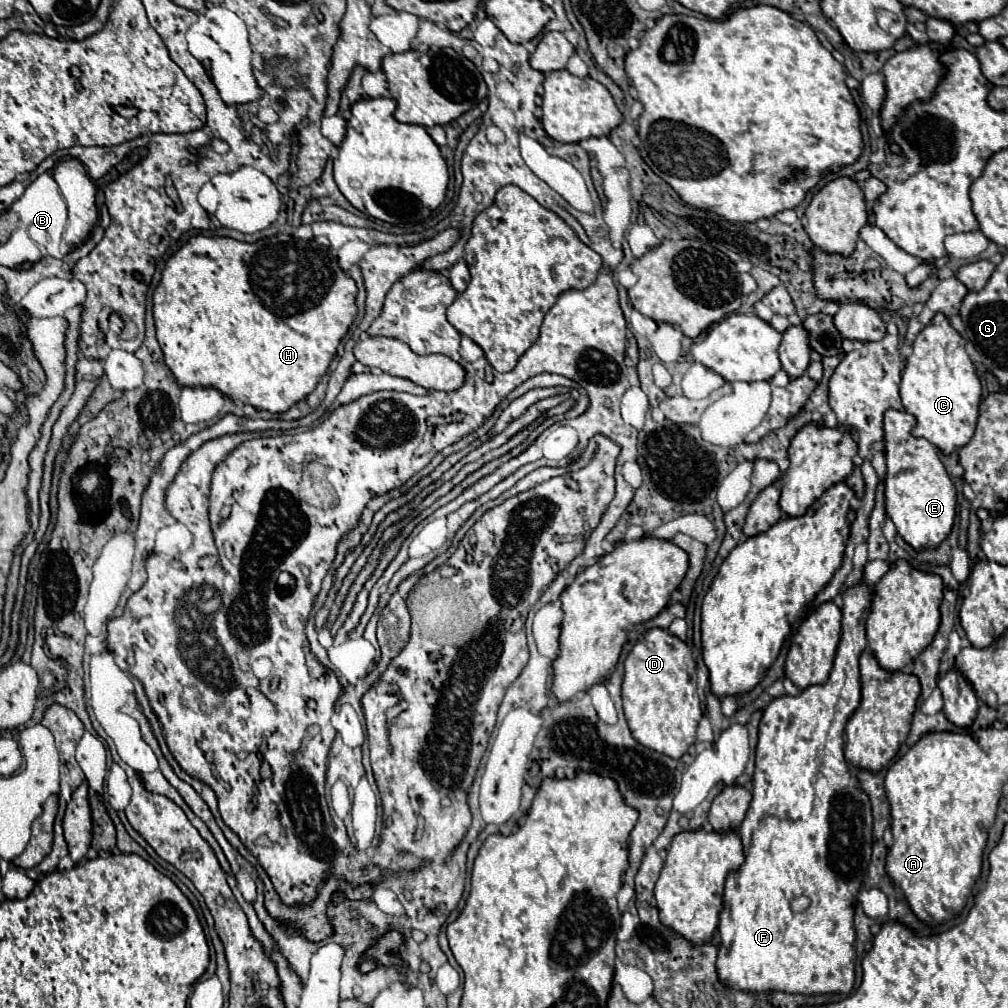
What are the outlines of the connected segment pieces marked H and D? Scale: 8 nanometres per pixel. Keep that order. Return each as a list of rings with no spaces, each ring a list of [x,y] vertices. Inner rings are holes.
[[[197,235],[197,237],[191,237],[189,243],[183,245],[167,261],[163,269],[163,279],[153,293],[153,317],[155,317],[157,341],[163,351],[165,365],[173,373],[179,387],[215,387],[231,401],[241,401],[245,405],[251,405],[255,409],[265,409],[269,413],[285,413],[291,405],[303,401],[317,387],[321,377],[327,373],[337,353],[337,345],[341,343],[343,335],[347,333],[347,329],[351,327],[357,315],[355,295],[357,295],[355,281],[339,267],[337,259],[331,255],[327,247],[315,245],[313,241],[299,241],[299,239],[293,239],[291,235],[273,235],[257,243],[241,243],[231,237]]]
[[[651,629],[647,631],[645,641],[635,643],[635,647],[624,661],[623,710],[629,729],[643,747],[649,747],[673,759],[681,759],[681,755],[685,755],[687,749],[695,743],[697,723],[703,715],[695,685],[695,663],[691,659],[691,653],[689,651],[685,653],[683,649],[689,647],[671,633],[667,633],[665,629]]]

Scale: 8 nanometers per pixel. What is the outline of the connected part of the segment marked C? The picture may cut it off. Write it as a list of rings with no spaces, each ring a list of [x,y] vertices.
[[[937,313],[913,343],[913,353],[901,379],[901,401],[905,411],[917,419],[913,435],[927,439],[943,455],[951,455],[971,441],[979,417],[981,383],[965,351],[965,339],[949,325],[943,313]]]

